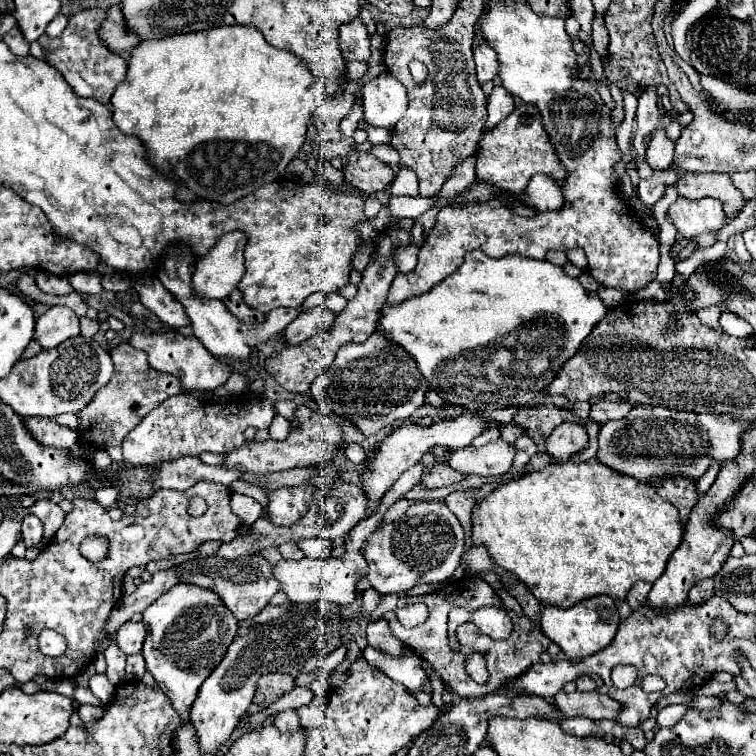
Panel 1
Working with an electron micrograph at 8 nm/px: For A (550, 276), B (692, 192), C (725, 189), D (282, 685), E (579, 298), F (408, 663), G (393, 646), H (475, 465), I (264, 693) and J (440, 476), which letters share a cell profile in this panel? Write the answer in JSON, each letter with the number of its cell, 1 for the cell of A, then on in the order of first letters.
{"A":1,"B":2,"C":2,"D":3,"E":1,"F":4,"G":5,"H":6,"I":3,"J":7}

